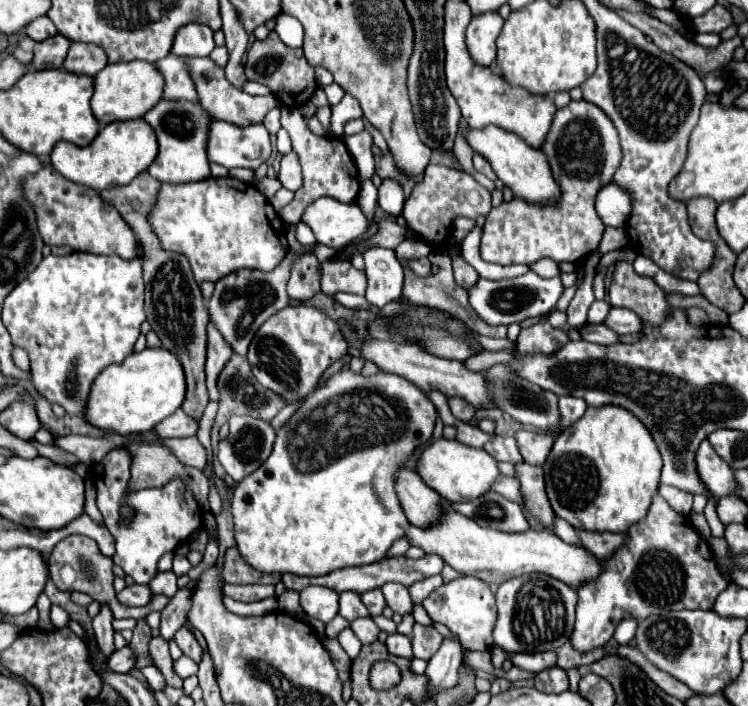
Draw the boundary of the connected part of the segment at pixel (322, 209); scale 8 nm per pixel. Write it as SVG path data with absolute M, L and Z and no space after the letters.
M318 198L312 202L306 208L302 222L312 228L318 244L330 248L342 248L370 230L370 220L358 202L344 204L334 198Z

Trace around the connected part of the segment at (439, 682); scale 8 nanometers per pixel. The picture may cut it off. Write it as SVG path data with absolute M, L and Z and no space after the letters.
M458 636L444 638L440 650L430 658L426 674L434 690L450 688L458 680L458 668L462 662L462 646Z

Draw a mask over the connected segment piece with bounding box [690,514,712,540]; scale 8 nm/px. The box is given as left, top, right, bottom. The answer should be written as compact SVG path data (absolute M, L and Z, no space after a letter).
M692 514L692 516L690 516L690 520L692 520L694 528L696 528L696 530L706 538L706 540L710 540L712 532L710 532L710 526L708 526L708 522L706 522L704 514Z

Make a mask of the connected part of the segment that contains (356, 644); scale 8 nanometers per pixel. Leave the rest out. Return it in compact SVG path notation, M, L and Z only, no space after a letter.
M344 628L340 634L338 634L338 642L342 644L342 648L348 652L350 658L356 658L362 650L362 642L356 638L356 634L352 632L352 628Z

